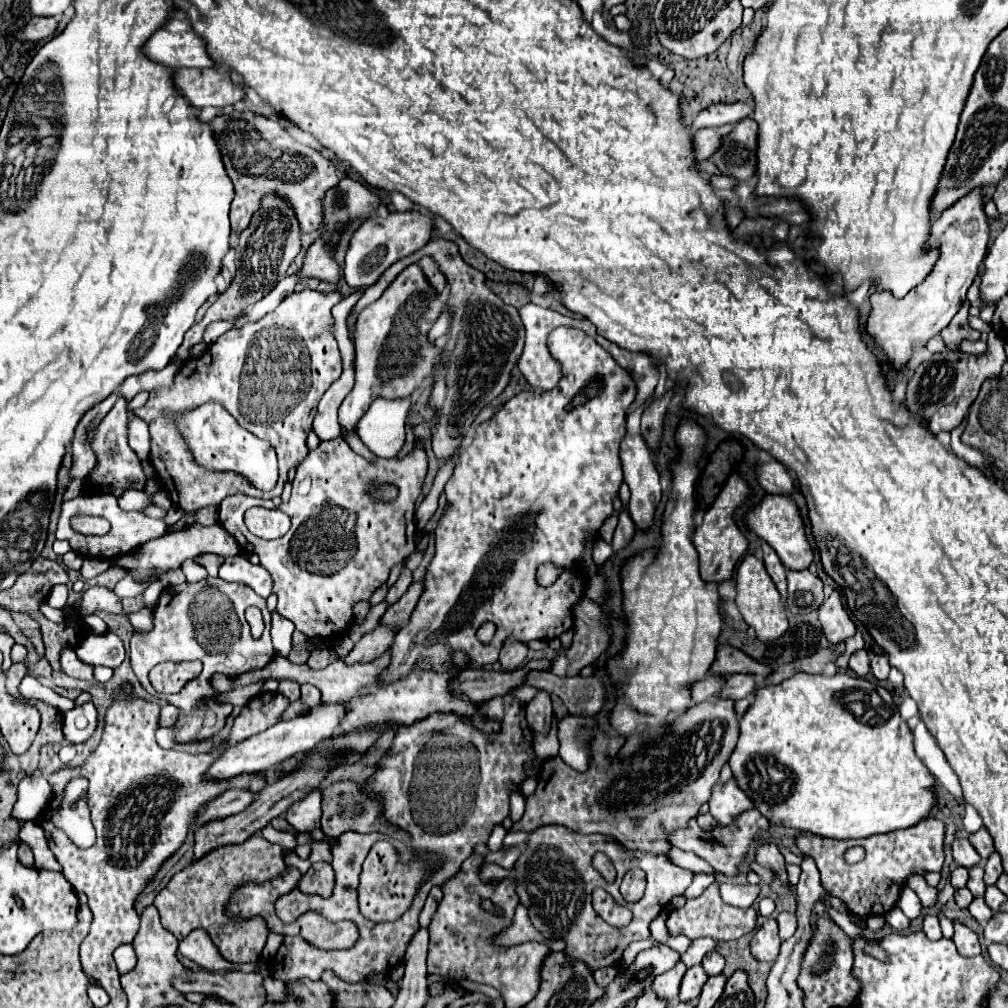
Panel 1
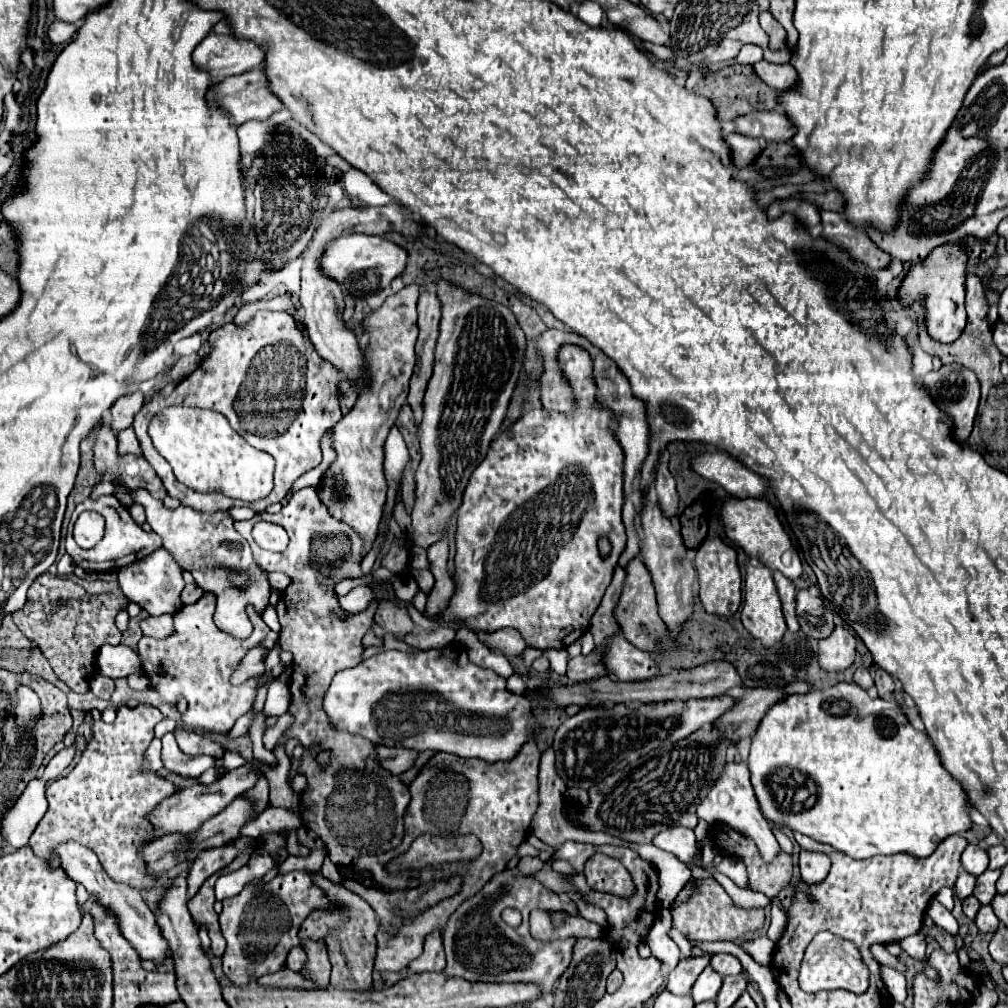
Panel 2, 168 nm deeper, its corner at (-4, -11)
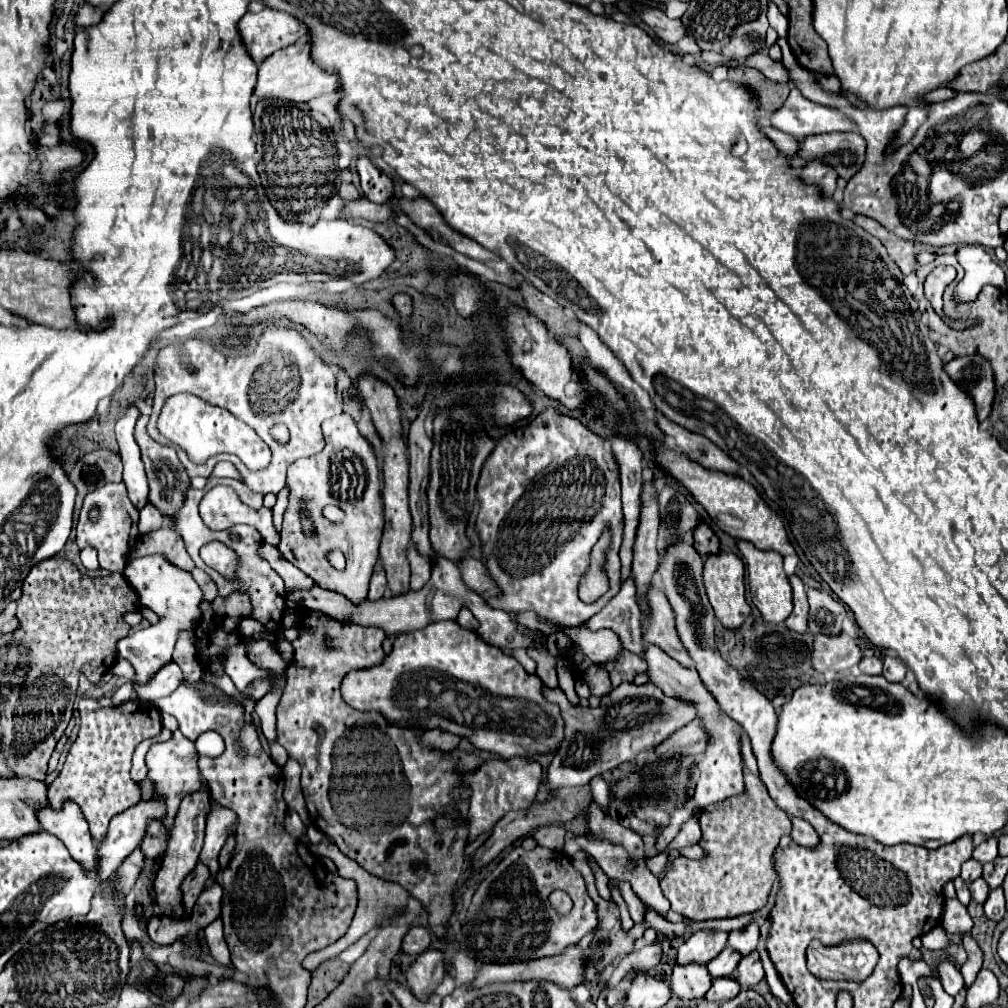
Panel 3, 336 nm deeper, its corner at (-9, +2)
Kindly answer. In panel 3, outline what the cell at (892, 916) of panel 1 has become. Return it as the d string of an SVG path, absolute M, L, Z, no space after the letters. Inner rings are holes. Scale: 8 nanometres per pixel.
M942 960L942 964L938 966L938 972L940 972L940 982L950 996L956 996L964 988L964 978L950 960Z

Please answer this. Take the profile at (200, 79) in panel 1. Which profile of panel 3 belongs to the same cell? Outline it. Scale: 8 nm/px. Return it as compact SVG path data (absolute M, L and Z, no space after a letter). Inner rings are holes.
M296 42L284 50L278 50L276 54L268 56L258 66L258 84L254 88L254 94L258 98L284 98L284 100L292 100L292 102L308 102L316 96L324 96L324 94L330 94L336 90L340 90L338 74L328 72L312 62L308 42Z

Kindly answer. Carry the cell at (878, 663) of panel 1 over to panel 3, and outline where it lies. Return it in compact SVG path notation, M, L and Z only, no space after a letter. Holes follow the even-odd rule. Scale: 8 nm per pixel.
M886 656L884 658L884 672L882 676L888 680L888 682L902 682L904 676L906 676L906 664L896 658L896 656Z

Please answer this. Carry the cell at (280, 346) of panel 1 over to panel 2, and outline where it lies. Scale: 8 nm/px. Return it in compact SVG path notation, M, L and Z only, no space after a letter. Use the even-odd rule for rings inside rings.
M259 311L247 327L235 327L233 323L227 323L215 329L209 341L215 345L213 353L205 357L199 367L173 389L169 397L155 395L149 403L145 403L143 411L135 415L133 429L141 441L143 457L161 477L167 493L179 499L181 505L193 507L201 513L225 511L235 505L247 505L255 511L265 511L269 505L279 503L287 495L297 477L321 463L319 439L341 419L339 371L317 355L305 331L287 311ZM171 405L219 411L243 439L273 455L277 459L277 469L275 489L271 495L259 503L241 503L225 495L203 495L179 483L171 471L171 465L153 447L153 441L147 433L153 415L159 409Z

